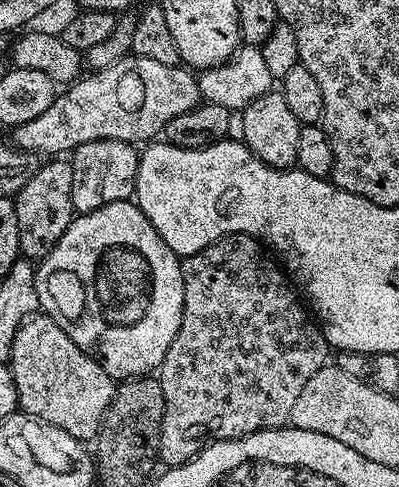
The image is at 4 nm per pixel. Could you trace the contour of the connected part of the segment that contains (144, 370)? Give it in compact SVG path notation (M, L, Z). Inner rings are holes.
M132 200L110 202L98 210L79 213L70 222L66 234L62 234L62 238L58 238L54 250L50 250L50 254L39 261L36 268L36 289L40 299L40 308L43 315L54 318L54 322L58 322L58 326L62 326L62 330L66 330L66 334L70 334L72 341L87 356L98 361L102 370L106 370L106 374L110 374L117 381L126 380L133 376L147 376L159 369L160 363L166 358L166 350L170 350L170 342L174 342L180 329L184 313L184 275L180 269L181 263L181 257L172 252L170 246L166 246L166 242L162 242L158 230L154 230L154 226L150 226L150 218L146 218L146 214L142 214L142 210L136 203Z

